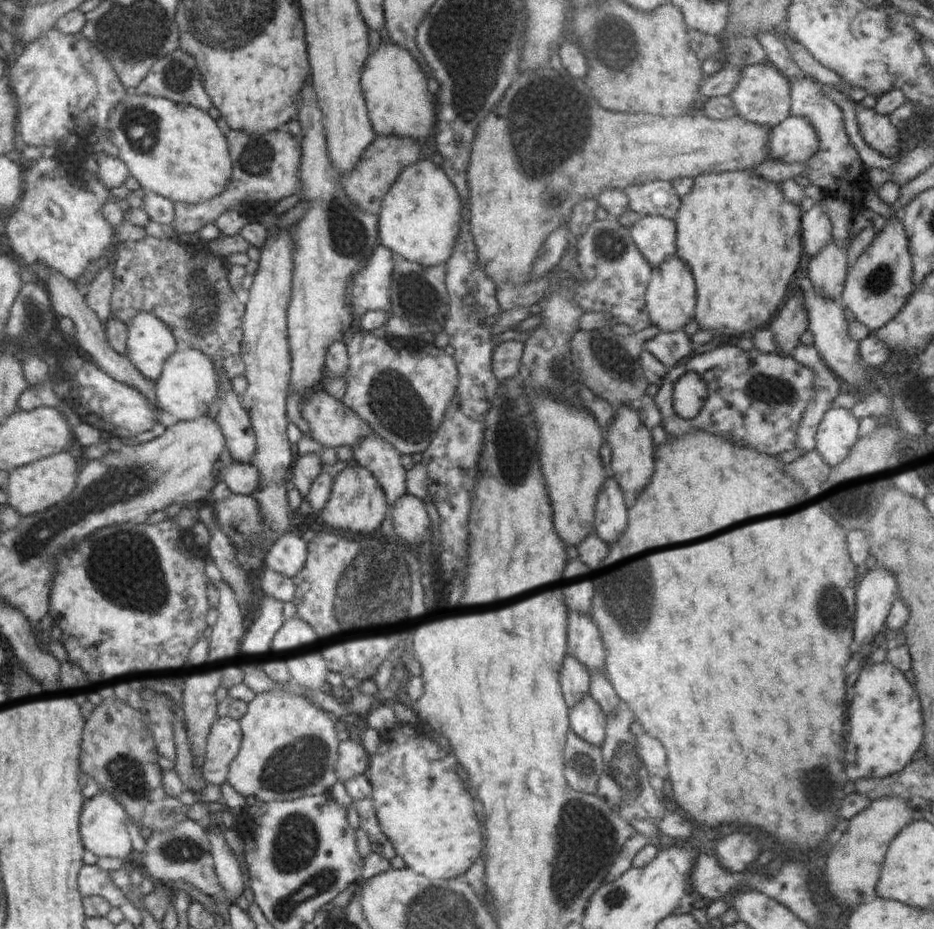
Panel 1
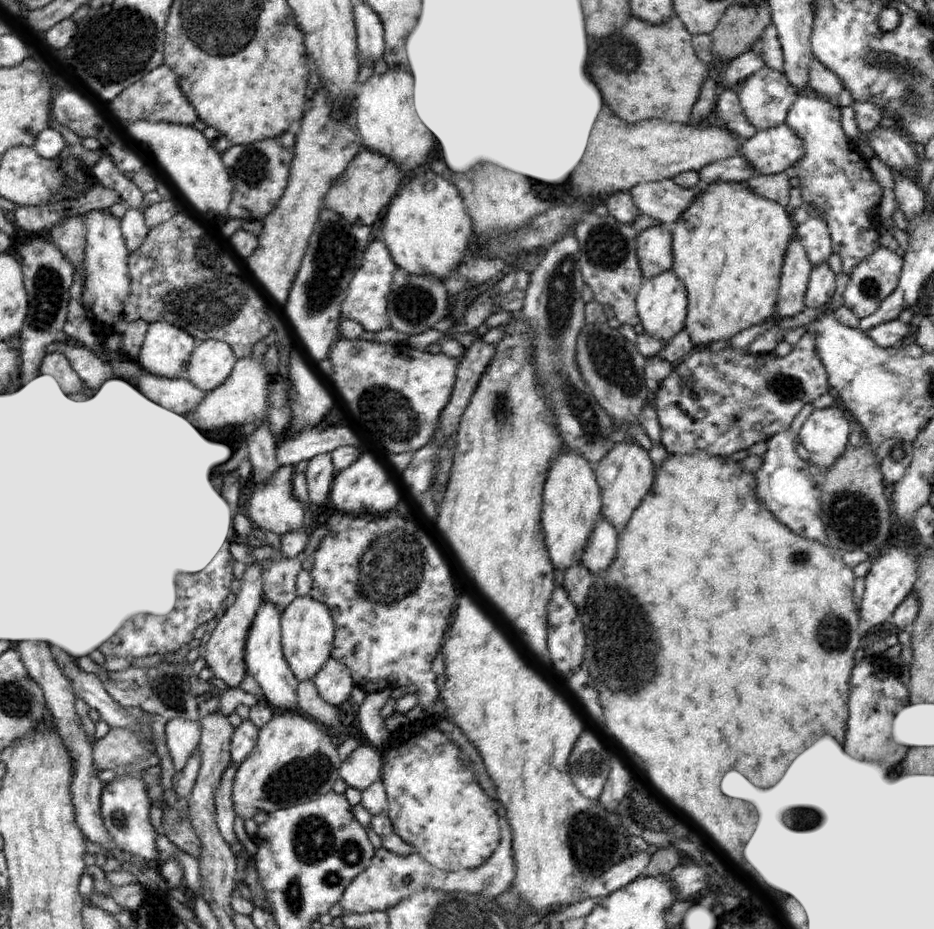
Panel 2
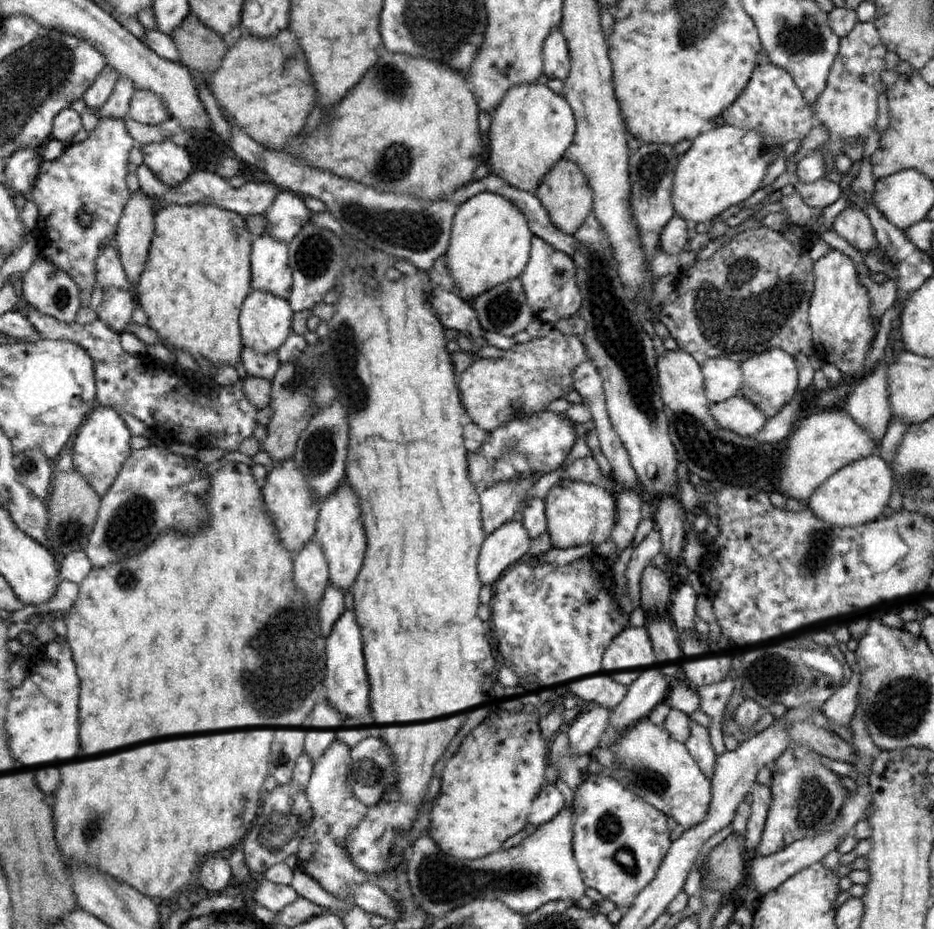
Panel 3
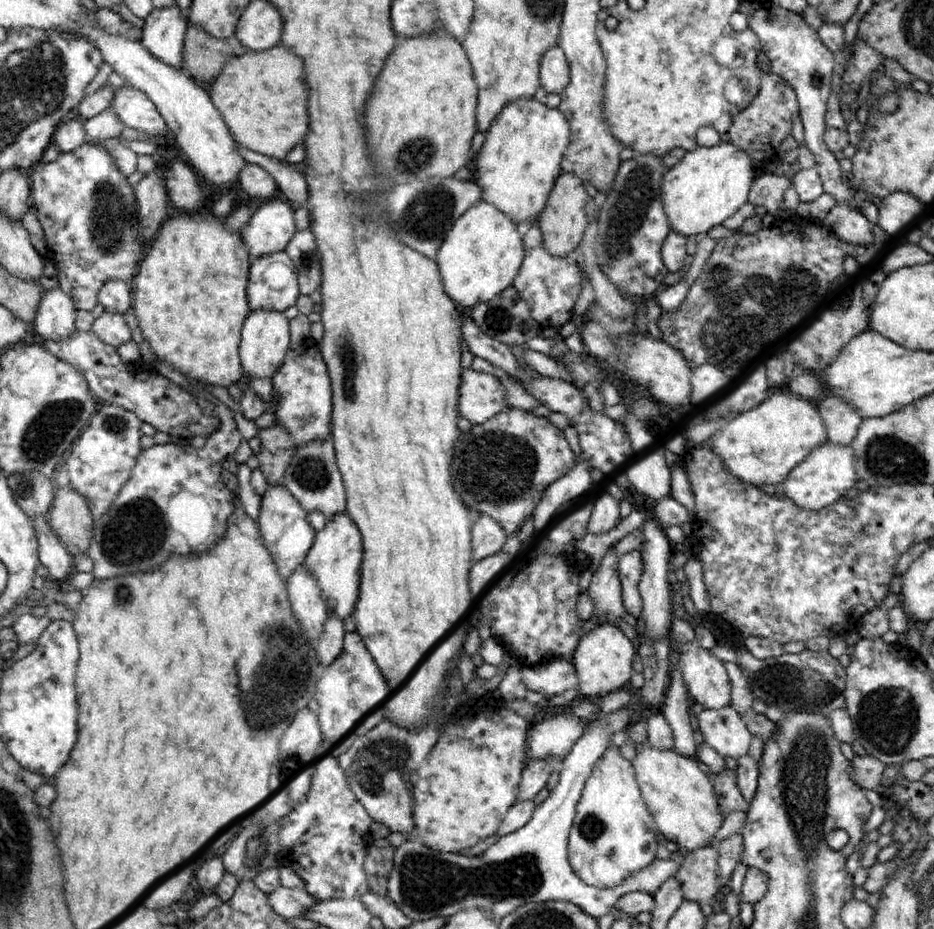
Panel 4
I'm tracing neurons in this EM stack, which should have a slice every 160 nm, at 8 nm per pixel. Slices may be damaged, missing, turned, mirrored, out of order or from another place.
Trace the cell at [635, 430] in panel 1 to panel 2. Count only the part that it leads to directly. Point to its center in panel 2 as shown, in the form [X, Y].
[626, 476]

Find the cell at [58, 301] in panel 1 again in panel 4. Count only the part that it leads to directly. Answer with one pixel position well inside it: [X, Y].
[844, 222]

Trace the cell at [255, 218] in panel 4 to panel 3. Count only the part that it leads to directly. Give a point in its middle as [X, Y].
[284, 216]

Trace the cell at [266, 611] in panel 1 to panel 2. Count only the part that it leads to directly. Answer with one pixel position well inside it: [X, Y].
[265, 659]

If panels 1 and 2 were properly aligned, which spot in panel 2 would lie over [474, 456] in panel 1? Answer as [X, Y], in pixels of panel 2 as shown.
[456, 457]

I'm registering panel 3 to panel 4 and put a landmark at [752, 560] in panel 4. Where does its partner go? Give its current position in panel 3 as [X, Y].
[763, 584]

